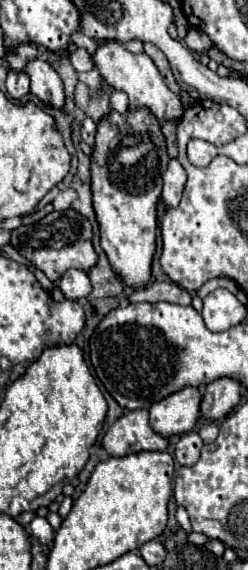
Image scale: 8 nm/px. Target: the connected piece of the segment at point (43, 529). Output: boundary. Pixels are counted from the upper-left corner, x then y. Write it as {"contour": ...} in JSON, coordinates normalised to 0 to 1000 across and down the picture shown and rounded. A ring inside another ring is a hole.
{"contour":[[[141,905],[101,930],[109,930],[117,940],[141,940],[141,944],[157,944],[165,951],[181,951],[190,958],[206,958],[206,951],[214,951],[214,926],[198,923],[198,916],[190,916],[181,909]]]}

